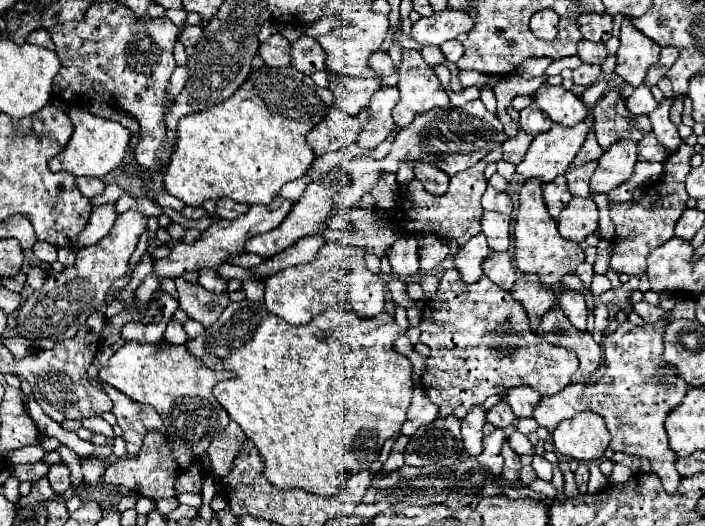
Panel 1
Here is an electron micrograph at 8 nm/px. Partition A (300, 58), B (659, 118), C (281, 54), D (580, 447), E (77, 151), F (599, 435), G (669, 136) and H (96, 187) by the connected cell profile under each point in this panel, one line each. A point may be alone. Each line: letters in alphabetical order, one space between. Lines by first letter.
A
B G
C
D F
E
H

